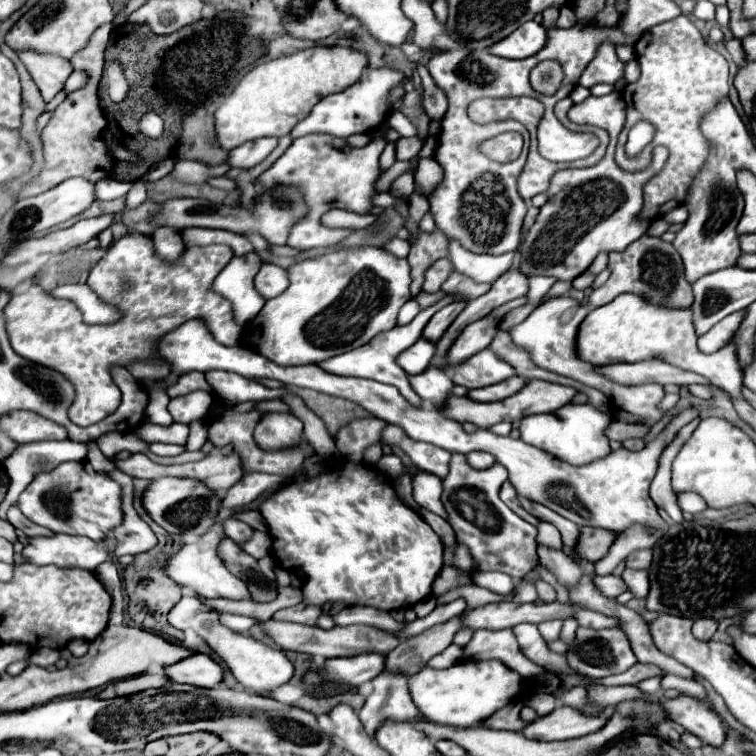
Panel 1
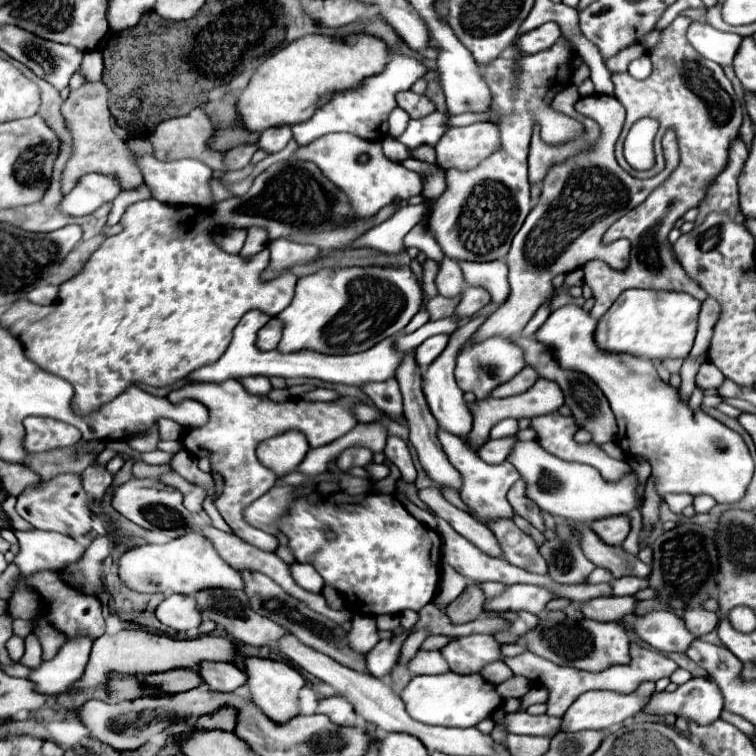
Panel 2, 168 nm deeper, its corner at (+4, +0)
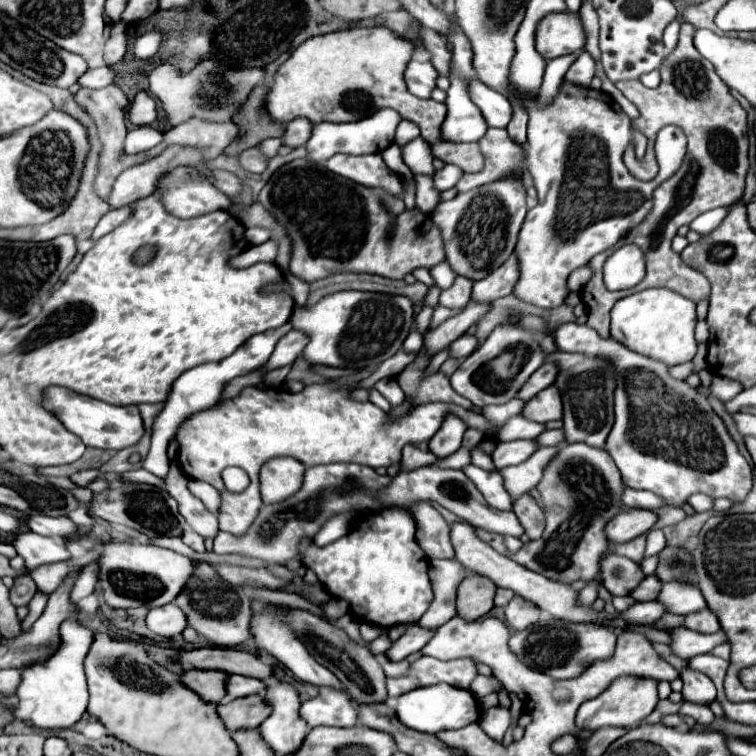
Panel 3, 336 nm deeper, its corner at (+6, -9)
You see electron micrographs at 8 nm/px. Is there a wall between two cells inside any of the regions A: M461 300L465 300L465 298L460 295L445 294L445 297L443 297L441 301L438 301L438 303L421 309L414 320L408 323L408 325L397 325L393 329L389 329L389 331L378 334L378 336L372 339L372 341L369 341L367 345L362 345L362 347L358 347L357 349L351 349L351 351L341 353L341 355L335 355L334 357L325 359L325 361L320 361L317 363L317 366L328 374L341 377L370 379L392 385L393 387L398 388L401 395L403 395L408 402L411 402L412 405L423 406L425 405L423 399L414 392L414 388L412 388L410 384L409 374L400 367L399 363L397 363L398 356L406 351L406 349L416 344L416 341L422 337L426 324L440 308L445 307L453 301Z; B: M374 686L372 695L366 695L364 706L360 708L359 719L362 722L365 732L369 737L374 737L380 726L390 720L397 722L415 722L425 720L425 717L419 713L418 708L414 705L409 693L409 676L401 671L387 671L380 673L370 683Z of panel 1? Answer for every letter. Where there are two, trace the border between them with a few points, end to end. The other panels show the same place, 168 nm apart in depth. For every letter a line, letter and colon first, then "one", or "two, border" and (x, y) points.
A: one
B: one

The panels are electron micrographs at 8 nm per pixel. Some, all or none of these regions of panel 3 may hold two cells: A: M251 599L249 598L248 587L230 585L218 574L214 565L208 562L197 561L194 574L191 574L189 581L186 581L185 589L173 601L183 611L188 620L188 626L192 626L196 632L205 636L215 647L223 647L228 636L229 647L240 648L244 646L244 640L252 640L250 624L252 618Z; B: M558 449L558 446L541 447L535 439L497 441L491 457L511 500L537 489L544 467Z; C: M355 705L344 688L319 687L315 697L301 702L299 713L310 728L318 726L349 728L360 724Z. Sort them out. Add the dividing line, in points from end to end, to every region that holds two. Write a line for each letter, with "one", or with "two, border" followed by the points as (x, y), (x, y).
A: one
B: two, border (541, 447), (524, 461), (508, 465), (499, 471)
C: one

